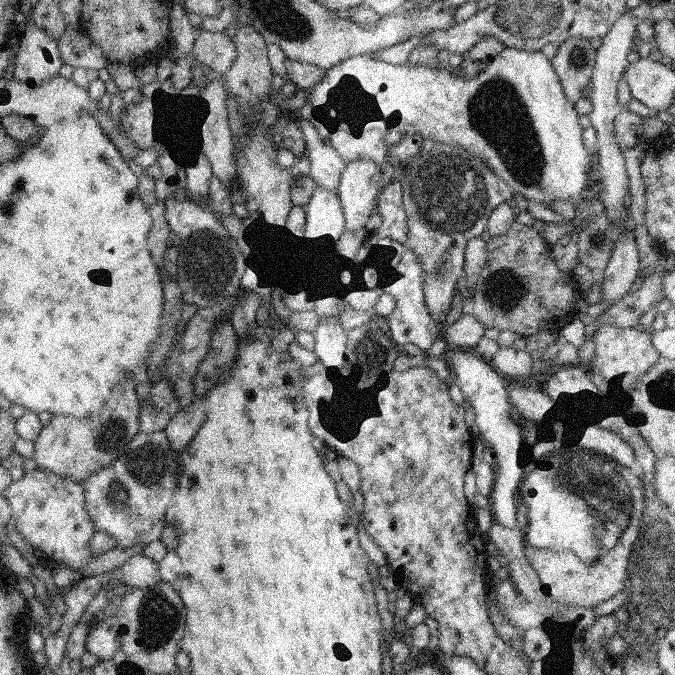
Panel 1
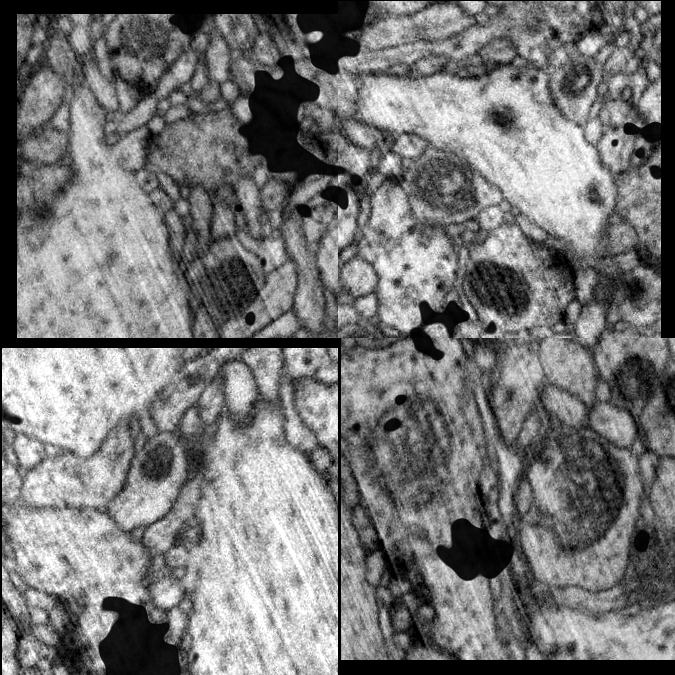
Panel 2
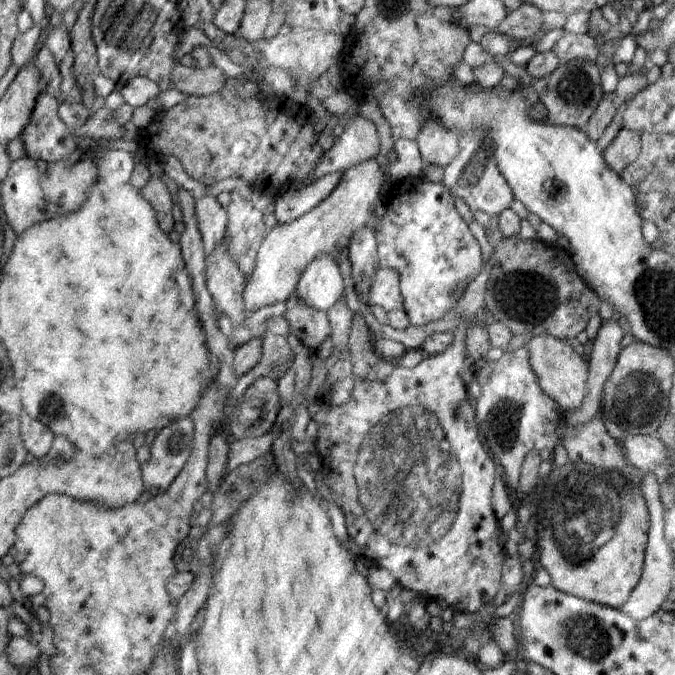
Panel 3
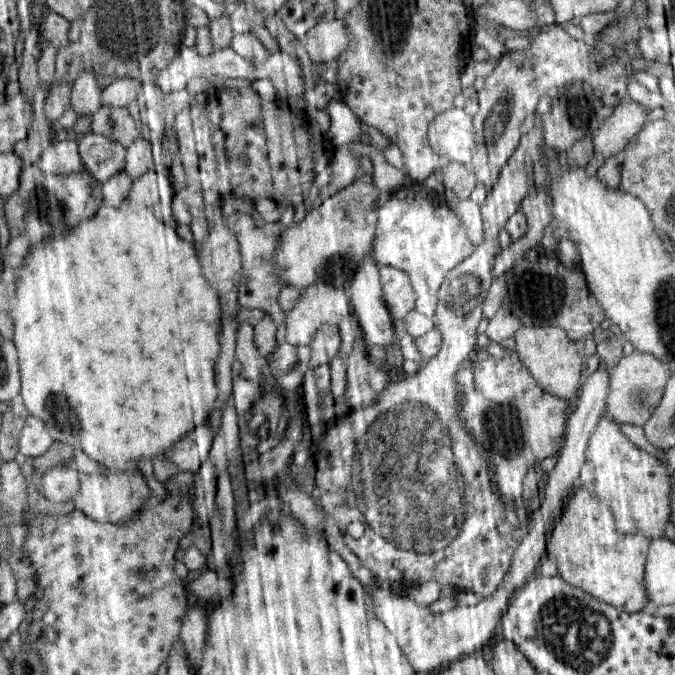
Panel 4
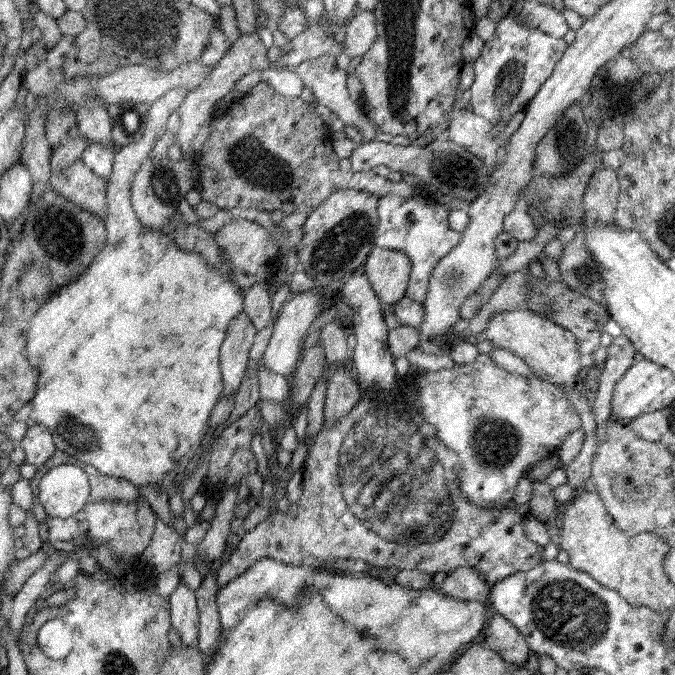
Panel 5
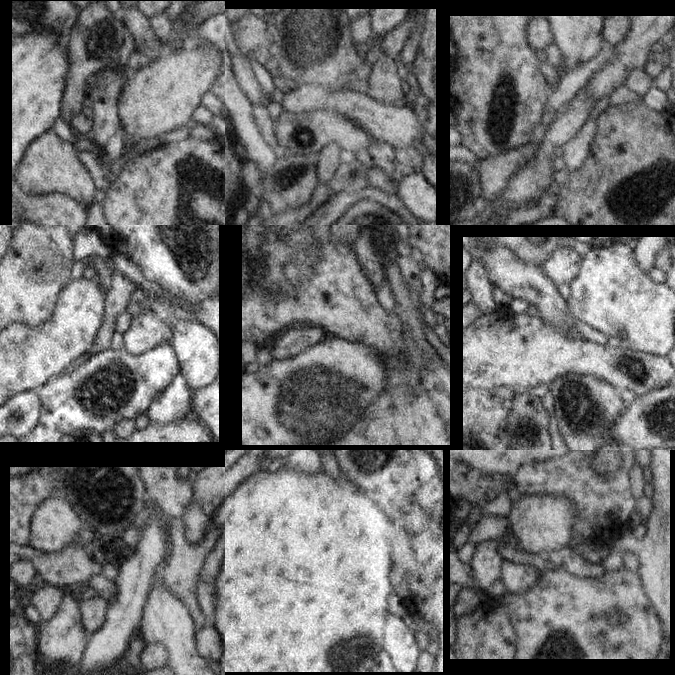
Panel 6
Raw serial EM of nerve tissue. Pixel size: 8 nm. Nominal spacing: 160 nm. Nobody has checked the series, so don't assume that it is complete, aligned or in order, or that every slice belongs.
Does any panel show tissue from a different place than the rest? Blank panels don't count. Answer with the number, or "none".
none

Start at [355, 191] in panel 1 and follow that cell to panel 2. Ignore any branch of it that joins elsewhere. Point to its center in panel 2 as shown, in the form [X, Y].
[342, 217]

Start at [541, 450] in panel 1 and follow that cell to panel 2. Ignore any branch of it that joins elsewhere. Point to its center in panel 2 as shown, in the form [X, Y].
[615, 425]

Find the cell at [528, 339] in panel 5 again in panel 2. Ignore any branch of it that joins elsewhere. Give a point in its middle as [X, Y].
[566, 363]

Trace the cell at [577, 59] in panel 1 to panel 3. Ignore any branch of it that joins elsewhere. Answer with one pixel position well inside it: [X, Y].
[573, 93]

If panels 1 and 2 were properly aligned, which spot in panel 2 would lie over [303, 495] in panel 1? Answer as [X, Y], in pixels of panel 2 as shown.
[300, 496]

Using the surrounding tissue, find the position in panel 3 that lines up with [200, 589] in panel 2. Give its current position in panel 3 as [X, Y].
[197, 582]

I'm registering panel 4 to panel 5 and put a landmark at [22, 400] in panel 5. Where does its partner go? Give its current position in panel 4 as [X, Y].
[22, 382]

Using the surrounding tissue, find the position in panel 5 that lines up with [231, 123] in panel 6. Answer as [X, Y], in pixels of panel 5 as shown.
[224, 116]

